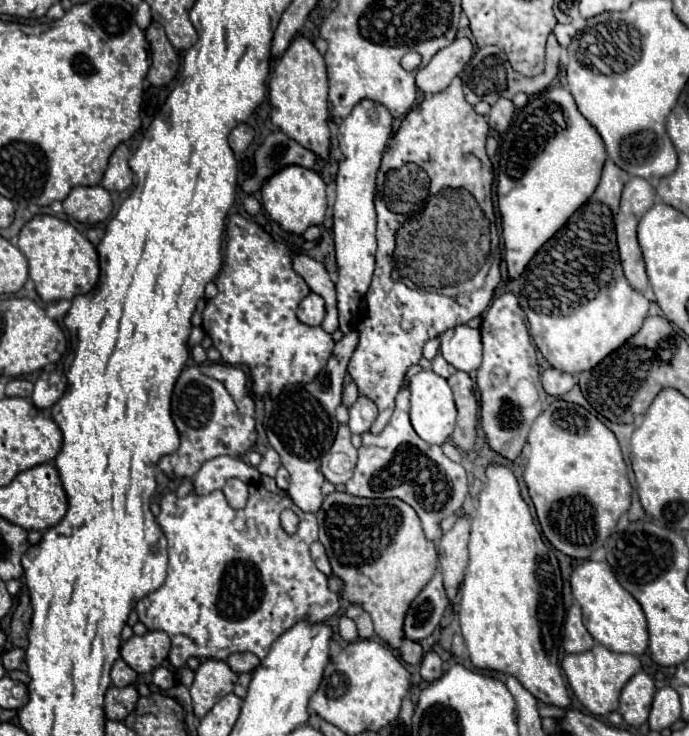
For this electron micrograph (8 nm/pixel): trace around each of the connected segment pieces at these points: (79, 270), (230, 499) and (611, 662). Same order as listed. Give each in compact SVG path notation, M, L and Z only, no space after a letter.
M35 215L29 223L23 225L17 247L27 257L29 277L35 281L35 289L45 303L85 295L99 281L101 269L95 245L63 219L57 219L53 215Z
M229 479L221 491L223 491L227 503L233 509L243 509L245 507L245 503L247 503L247 483L243 483L239 479Z
M595 643L589 651L577 653L577 655L565 655L561 661L561 667L567 675L567 681L575 693L575 697L581 701L581 705L593 713L593 715L607 715L611 711L617 711L619 707L619 693L623 685L641 671L641 661L635 655L621 655L605 649L603 645Z

